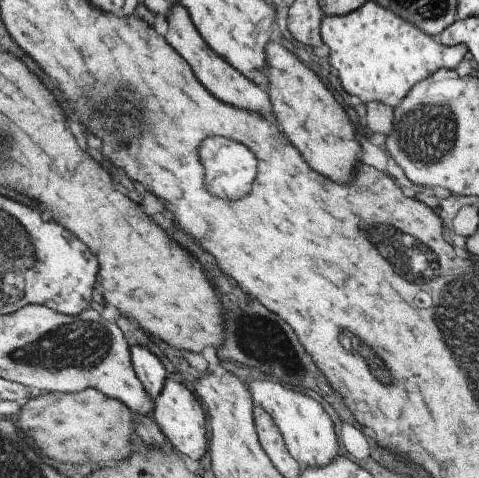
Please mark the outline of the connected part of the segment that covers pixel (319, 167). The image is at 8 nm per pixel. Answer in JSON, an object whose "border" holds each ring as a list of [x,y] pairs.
{"border":[[[270,41],[266,45],[269,64],[268,92],[273,104],[274,120],[282,125],[288,140],[302,152],[310,168],[332,178],[334,182],[350,182],[360,160],[362,147],[356,138],[355,126],[346,116],[332,92],[308,66],[282,44]]]}

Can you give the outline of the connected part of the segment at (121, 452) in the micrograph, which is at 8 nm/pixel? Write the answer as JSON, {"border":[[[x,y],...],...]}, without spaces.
{"border":[[[94,387],[77,393],[42,393],[22,404],[16,426],[35,440],[40,452],[62,462],[108,462],[122,460],[133,452],[133,413],[114,397],[106,396]]]}

